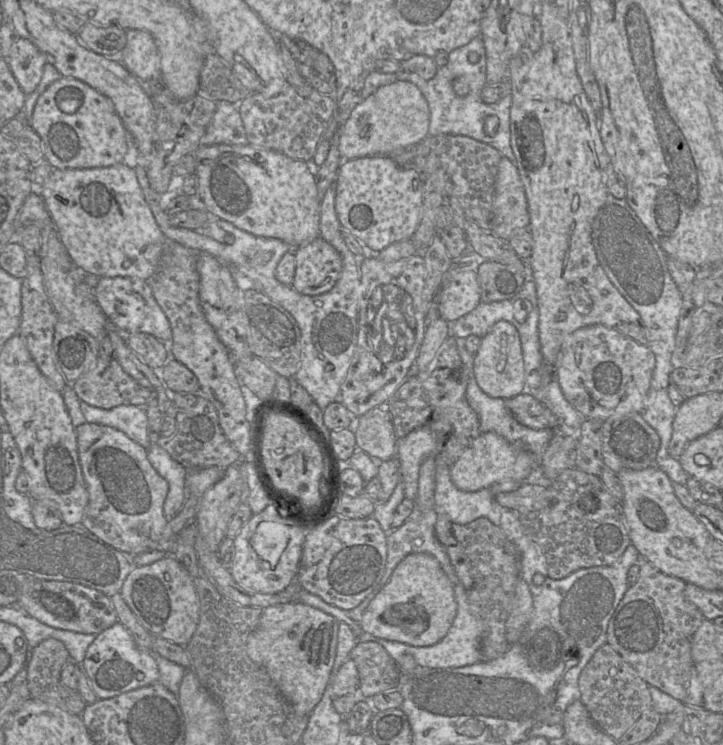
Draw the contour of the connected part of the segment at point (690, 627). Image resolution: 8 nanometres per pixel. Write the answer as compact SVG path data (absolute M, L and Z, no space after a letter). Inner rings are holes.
M639 556L636 565L639 566L639 578L637 582L633 585L630 585L627 589L624 597L619 603L617 609L615 610L613 616L611 617L608 629L607 629L607 643L610 645L630 666L632 666L639 676L649 685L658 688L674 699L679 700L686 706L694 708L703 708L704 706L704 692L703 686L699 680L696 667L694 665L692 655L691 655L691 638L693 634L698 630L703 620L705 619L700 610L691 602L689 602L684 594L686 588L686 582L680 578L669 576L662 573L657 569L652 563L650 563L645 557Z

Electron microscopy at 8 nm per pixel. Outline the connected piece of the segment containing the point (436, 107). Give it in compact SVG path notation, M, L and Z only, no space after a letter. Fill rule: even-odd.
M480 36L473 38L464 46L458 47L448 53L448 62L438 67L436 75L429 80L419 75L402 70L397 73L380 73L372 71L365 79L361 92L362 100L373 94L378 88L397 81L409 81L415 84L425 97L430 110L430 124L428 136L460 135L473 138L497 149L504 157L515 162L515 156L510 144L510 107L511 95L494 103L485 103L481 100L481 91L487 84L486 81L486 53L483 39ZM469 52L476 52L479 60L476 63L468 61ZM457 77L465 77L470 86L466 96L459 96L453 90L453 81Z

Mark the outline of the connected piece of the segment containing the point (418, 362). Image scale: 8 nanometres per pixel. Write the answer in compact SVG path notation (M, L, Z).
M438 317L430 323L425 329L423 342L409 371L409 376L415 376L425 371L449 336L449 323L443 318Z

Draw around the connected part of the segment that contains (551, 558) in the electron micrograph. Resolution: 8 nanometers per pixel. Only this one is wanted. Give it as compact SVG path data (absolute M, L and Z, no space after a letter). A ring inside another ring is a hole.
M577 467L560 473L552 480L551 487L556 490L556 502L547 508L519 515L525 534L539 547L546 558L549 577L563 579L581 568L608 566L615 563L632 544L622 501L609 493L600 477Z

